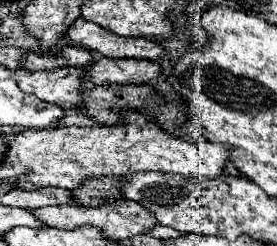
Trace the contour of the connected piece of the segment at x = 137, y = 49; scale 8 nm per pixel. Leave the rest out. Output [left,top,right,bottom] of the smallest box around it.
[66,17,162,61]

